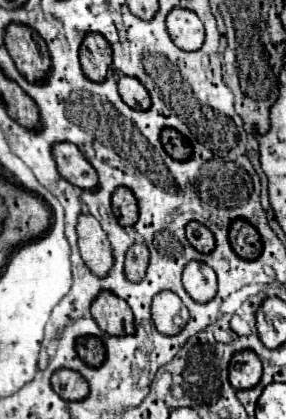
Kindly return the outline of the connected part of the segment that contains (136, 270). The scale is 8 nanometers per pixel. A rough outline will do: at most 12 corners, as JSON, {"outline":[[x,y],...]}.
{"outline":[[132,244],[126,252],[126,278],[140,282],[150,254],[146,244]]}

